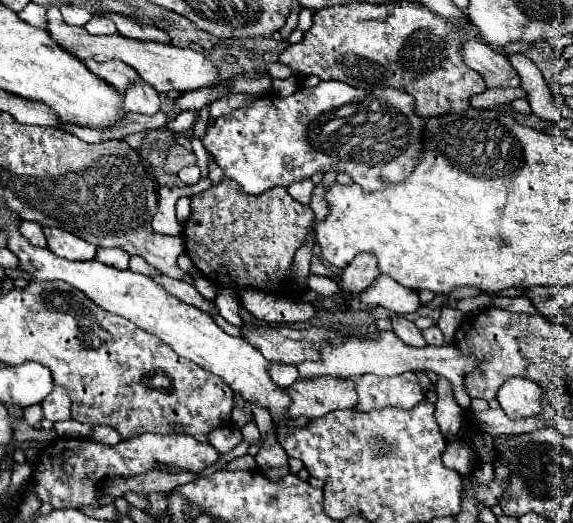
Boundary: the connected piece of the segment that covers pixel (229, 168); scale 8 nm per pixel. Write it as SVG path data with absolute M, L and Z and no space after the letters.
M339 80L319 82L315 88L301 88L295 94L283 98L269 94L249 100L247 108L239 108L229 116L217 118L209 124L203 138L203 146L215 162L223 168L225 176L235 180L243 192L261 194L273 186L289 186L293 182L311 178L317 172L345 172L363 192L381 190L387 182L405 180L421 158L421 134L425 120L415 114L415 98L395 88L353 88Z

